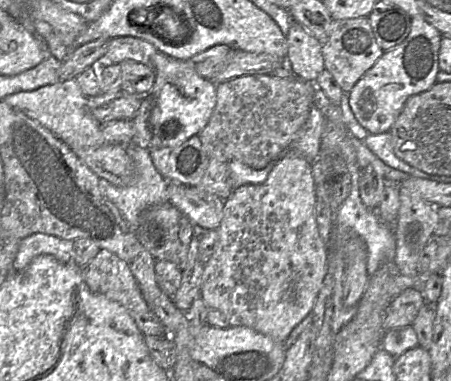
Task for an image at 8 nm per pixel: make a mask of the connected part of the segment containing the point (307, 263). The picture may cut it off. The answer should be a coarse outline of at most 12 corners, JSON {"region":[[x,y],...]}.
{"region":[[312,164],[225,200],[201,297],[285,344],[328,273]]}

